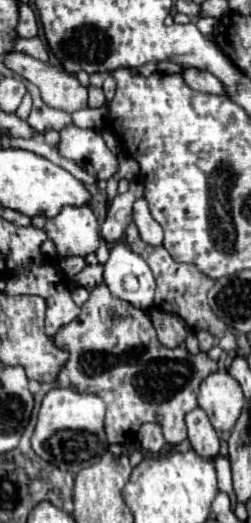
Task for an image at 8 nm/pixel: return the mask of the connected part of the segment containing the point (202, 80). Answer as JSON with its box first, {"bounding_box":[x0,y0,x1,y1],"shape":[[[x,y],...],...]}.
{"bounding_box":[182,68,226,96],"shape":[[[186,68],[182,72],[184,80],[188,86],[192,86],[198,92],[208,92],[208,94],[220,94],[226,96],[226,86],[222,86],[222,82],[218,78],[214,78],[214,74],[210,72],[202,72],[196,68]]]}

